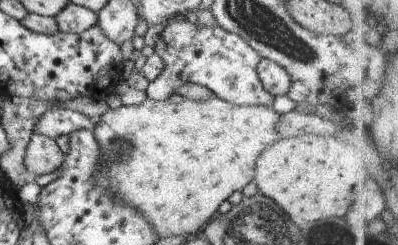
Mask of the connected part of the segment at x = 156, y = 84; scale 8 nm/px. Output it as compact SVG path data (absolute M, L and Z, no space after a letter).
M175 17L165 26L154 47L165 68L158 79L150 82L146 91L148 99L168 100L182 83L191 82L235 105L272 105L274 102L273 94L263 87L258 76L258 65L262 58L237 34L219 26L199 26L182 17Z

